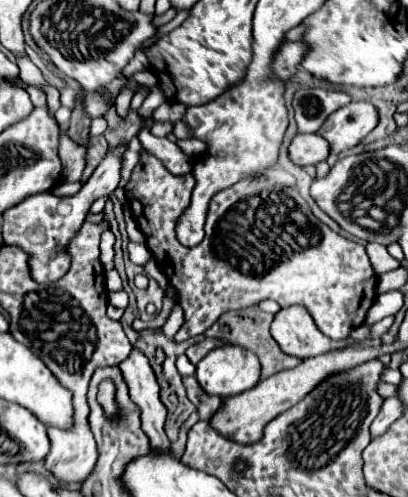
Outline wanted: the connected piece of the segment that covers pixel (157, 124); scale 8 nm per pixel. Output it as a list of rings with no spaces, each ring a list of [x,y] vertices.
[[[154,121],[150,127],[152,135],[156,135],[156,137],[166,137],[172,133],[172,129],[174,129],[174,123],[170,123],[170,121]]]

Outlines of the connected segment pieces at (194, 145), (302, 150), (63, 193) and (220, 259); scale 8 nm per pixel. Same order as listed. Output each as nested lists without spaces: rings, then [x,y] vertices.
[[[189,139],[189,140],[178,140],[177,145],[190,156],[199,156],[202,154],[208,147],[206,141],[201,141],[198,139]]]
[[[298,133],[288,147],[290,161],[300,167],[316,165],[318,161],[324,161],[328,153],[328,143],[324,143],[316,133]]]
[[[60,183],[52,189],[54,195],[60,195],[60,197],[70,197],[74,193],[78,193],[78,189],[82,187],[82,183]]]
[[[140,149],[140,161],[132,169],[130,181],[124,187],[130,213],[140,231],[146,235],[148,249],[152,251],[152,255],[156,255],[156,263],[162,267],[164,275],[168,275],[170,285],[174,285],[180,293],[184,325],[178,329],[174,337],[176,341],[200,335],[222,313],[256,305],[262,299],[274,299],[280,303],[280,307],[304,305],[314,317],[316,327],[330,339],[346,339],[352,329],[360,327],[366,321],[378,285],[378,277],[368,259],[366,247],[342,237],[340,233],[318,221],[296,187],[278,185],[262,175],[254,175],[244,177],[232,187],[218,191],[210,203],[206,239],[190,249],[180,245],[180,241],[174,237],[174,225],[190,204],[194,183],[196,179],[192,173],[172,175],[158,157],[154,157],[146,149]]]

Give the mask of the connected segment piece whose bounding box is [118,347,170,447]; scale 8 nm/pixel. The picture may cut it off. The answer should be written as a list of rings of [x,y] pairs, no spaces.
[[[134,347],[134,351],[120,365],[122,377],[128,383],[132,401],[142,411],[142,427],[152,447],[168,447],[170,441],[164,433],[166,407],[160,401],[160,387],[148,363],[148,357]]]

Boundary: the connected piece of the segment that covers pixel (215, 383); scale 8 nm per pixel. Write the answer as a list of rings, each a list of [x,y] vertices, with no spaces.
[[[222,345],[222,347],[210,351],[196,365],[196,379],[206,395],[230,397],[230,395],[238,395],[238,393],[244,393],[244,391],[256,387],[256,383],[260,381],[260,371],[262,371],[260,361],[252,351],[248,351],[240,345]]]

